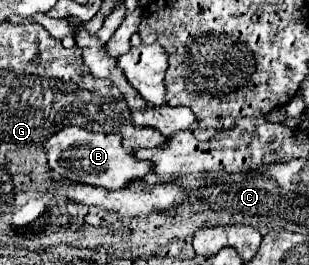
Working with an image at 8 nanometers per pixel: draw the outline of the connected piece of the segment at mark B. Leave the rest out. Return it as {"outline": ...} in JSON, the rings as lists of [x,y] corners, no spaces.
{"outline":[[[67,126],[45,142],[47,158],[51,170],[65,180],[101,186],[109,190],[119,190],[133,180],[143,180],[145,174],[153,170],[151,162],[143,162],[133,156],[129,148],[123,148],[123,138],[119,134],[97,134],[83,130],[79,126]]]}

